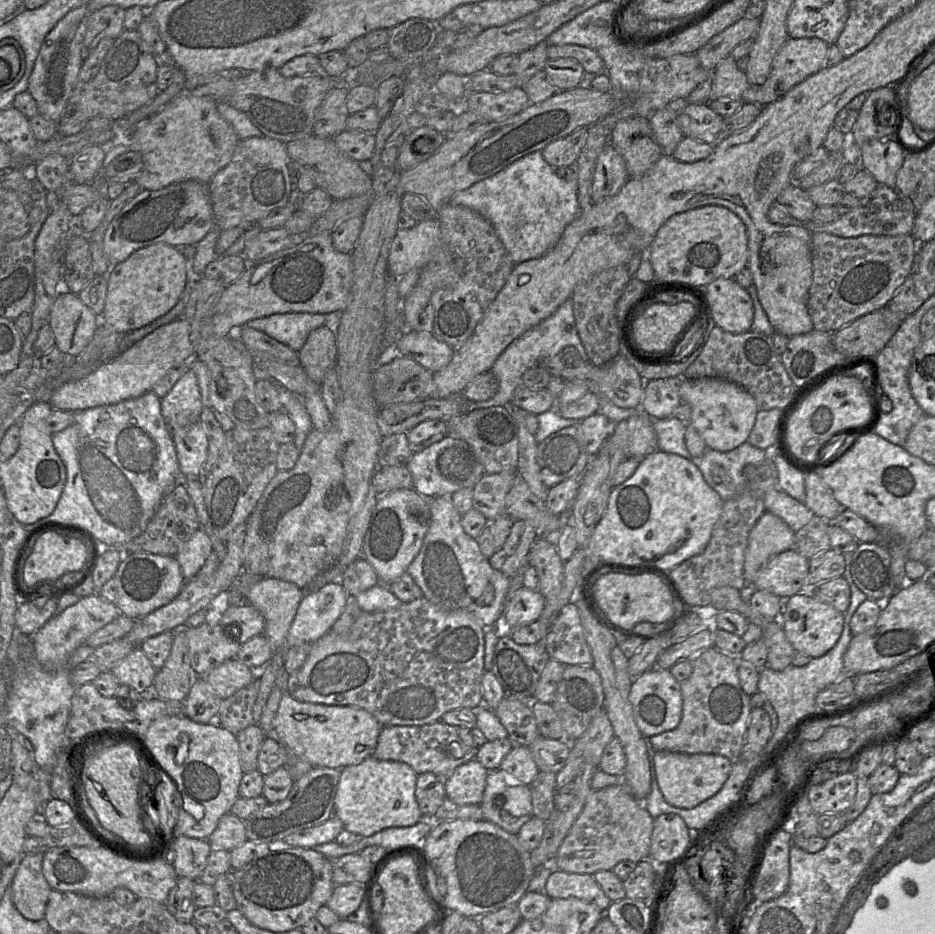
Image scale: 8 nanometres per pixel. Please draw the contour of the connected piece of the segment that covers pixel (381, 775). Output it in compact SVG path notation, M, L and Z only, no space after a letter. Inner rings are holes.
M366 757L361 763L341 769L341 777L334 799L334 814L344 825L344 829L362 837L371 836L389 827L408 827L416 824L422 817L416 797L417 773L404 762L378 760Z

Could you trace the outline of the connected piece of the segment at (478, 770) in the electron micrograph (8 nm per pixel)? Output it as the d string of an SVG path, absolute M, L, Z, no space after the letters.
M475 758L444 779L446 797L458 805L480 805L489 771Z

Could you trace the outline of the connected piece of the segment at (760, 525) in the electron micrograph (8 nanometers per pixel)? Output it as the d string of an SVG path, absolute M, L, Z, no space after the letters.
M765 511L750 532L745 551L744 576L747 583L753 583L757 573L770 559L795 545L795 532L779 517Z

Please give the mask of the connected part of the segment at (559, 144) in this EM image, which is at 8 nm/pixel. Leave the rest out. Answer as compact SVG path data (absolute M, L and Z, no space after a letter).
M583 127L566 137L551 142L541 150L543 158L553 167L575 165L587 134L588 128Z

